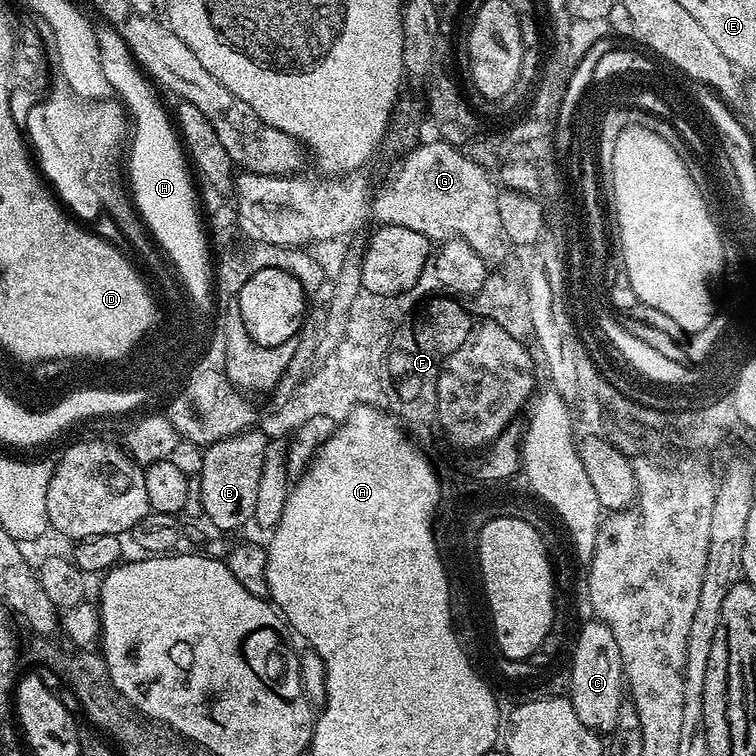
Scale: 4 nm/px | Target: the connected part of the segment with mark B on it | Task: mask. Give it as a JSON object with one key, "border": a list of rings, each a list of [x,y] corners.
{"border":[[[249,430],[214,442],[203,449],[204,461],[200,464],[200,504],[214,527],[232,532],[252,520],[254,505],[258,499],[258,482],[262,479],[269,447],[270,441],[260,430]]]}

